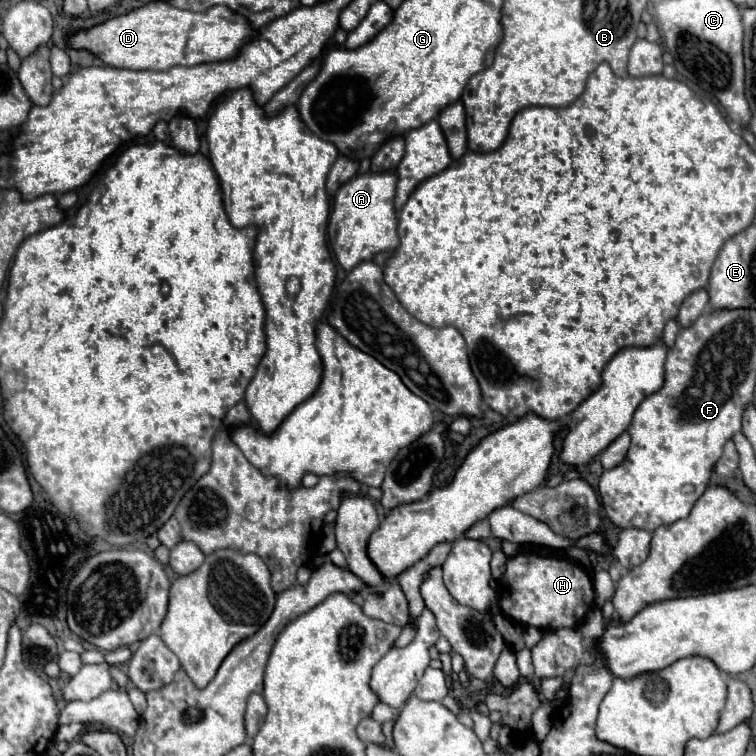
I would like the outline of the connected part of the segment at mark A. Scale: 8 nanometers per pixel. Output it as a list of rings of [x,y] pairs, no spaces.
[[[393,168],[383,172],[357,174],[339,188],[329,218],[329,242],[333,246],[339,264],[347,272],[353,270],[359,262],[371,260],[377,252],[397,248],[399,244],[397,212],[393,206],[395,184],[397,184],[397,172]]]

